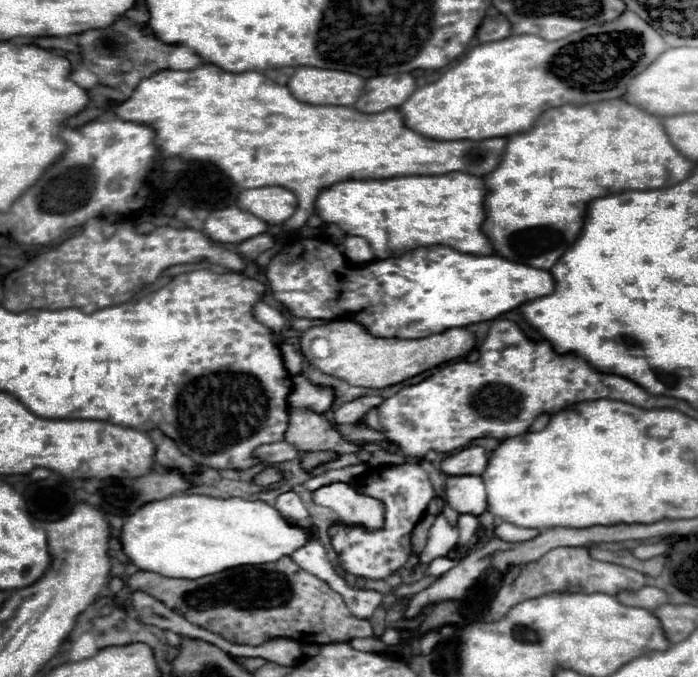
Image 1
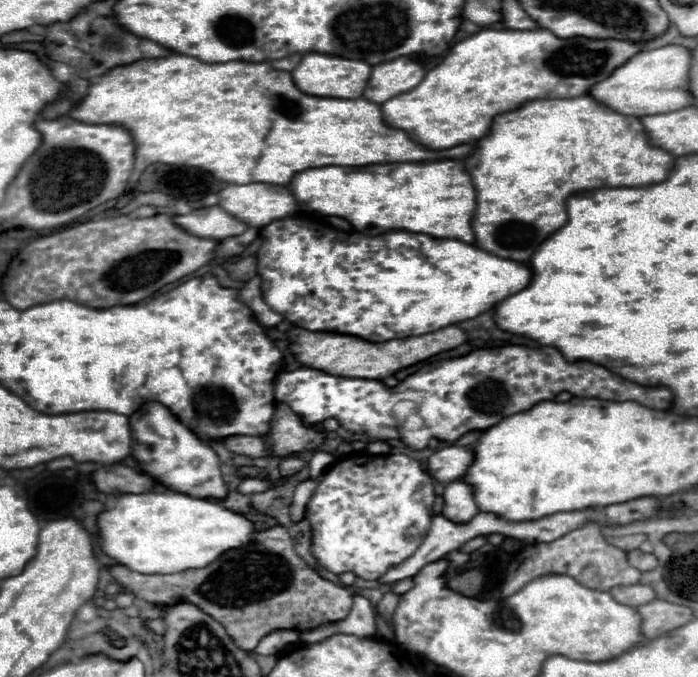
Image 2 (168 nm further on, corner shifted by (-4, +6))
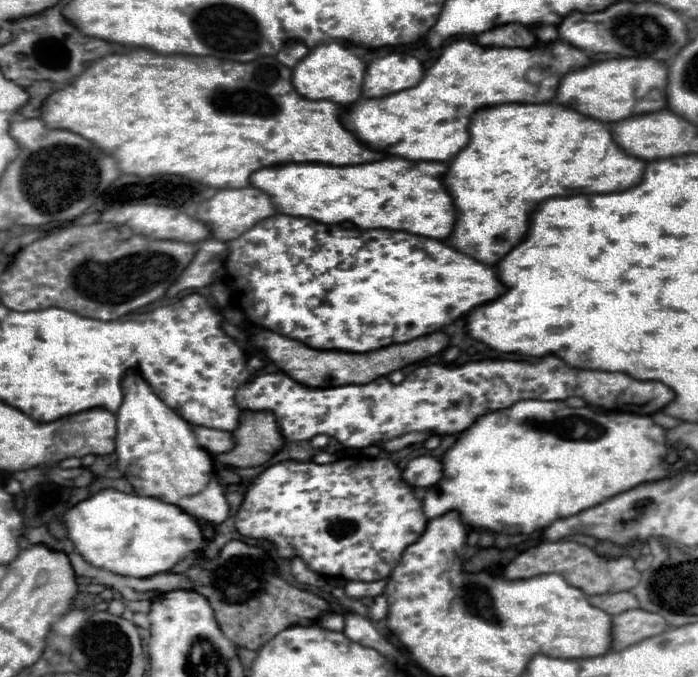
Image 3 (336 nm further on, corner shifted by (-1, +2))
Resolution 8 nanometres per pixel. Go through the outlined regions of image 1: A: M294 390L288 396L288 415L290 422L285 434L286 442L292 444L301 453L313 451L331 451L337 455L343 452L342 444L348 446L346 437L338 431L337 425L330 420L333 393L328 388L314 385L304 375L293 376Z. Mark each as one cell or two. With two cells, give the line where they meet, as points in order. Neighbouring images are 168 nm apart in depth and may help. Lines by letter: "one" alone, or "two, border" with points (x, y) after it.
A: two, border (290, 408), (308, 407), (327, 414)

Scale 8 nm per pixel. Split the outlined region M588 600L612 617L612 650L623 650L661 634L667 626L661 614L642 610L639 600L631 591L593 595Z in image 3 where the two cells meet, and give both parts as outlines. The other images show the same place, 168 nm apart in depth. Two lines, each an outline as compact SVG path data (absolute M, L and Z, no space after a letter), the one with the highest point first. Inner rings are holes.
M631 591L614 592L588 597L589 603L614 617L626 610L640 608L639 600Z
M642 608L617 614L612 617L612 650L623 650L655 634L661 634L665 626L667 622L664 616Z

